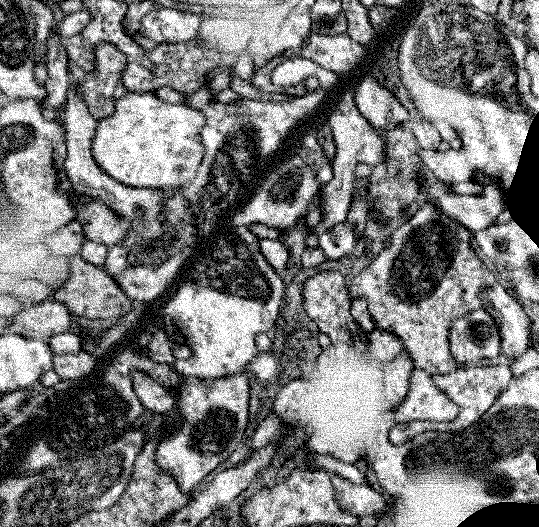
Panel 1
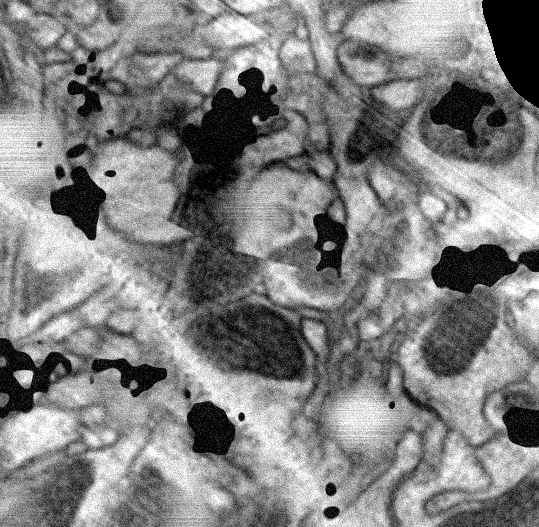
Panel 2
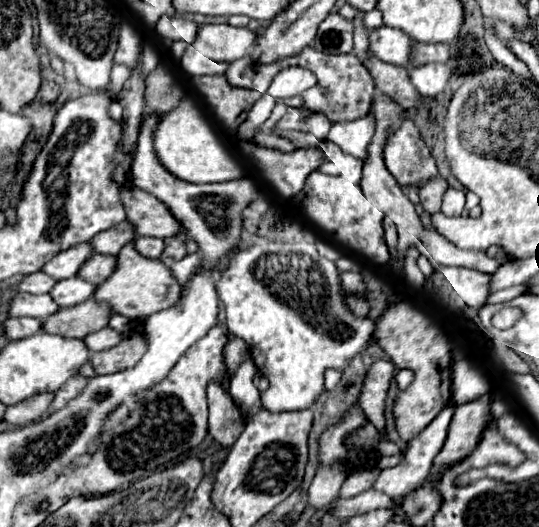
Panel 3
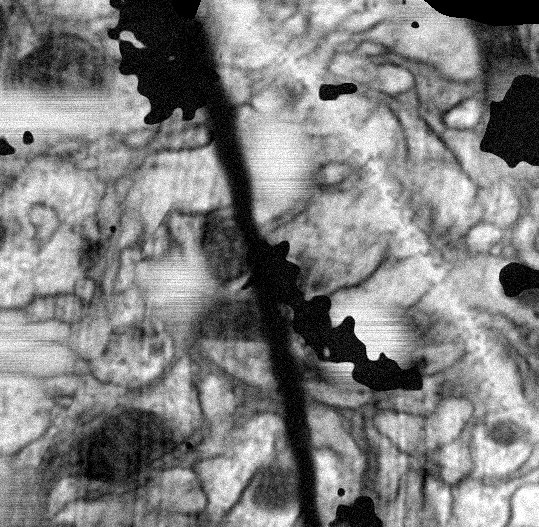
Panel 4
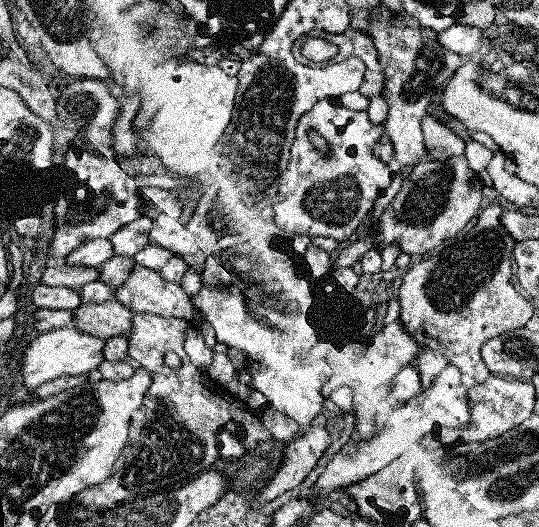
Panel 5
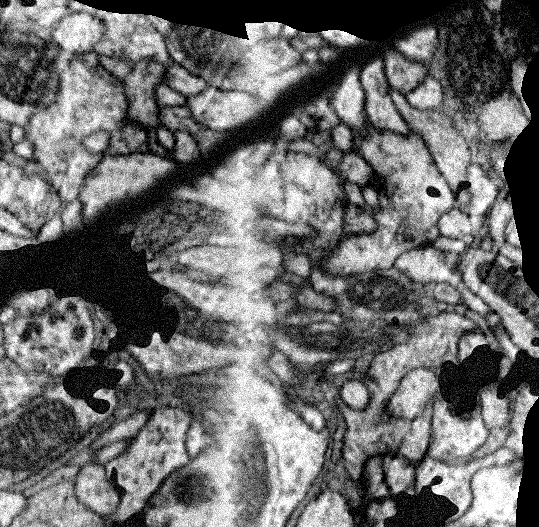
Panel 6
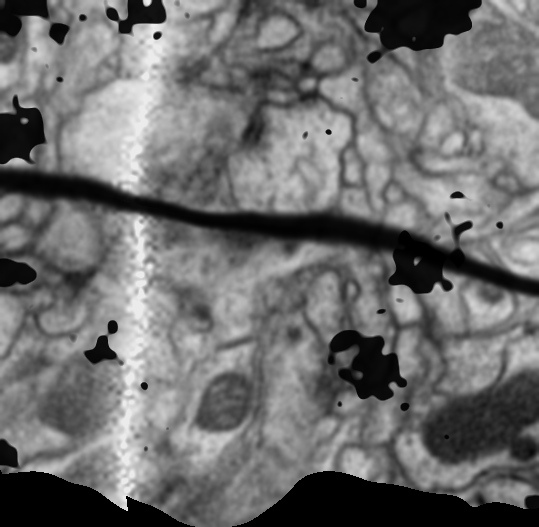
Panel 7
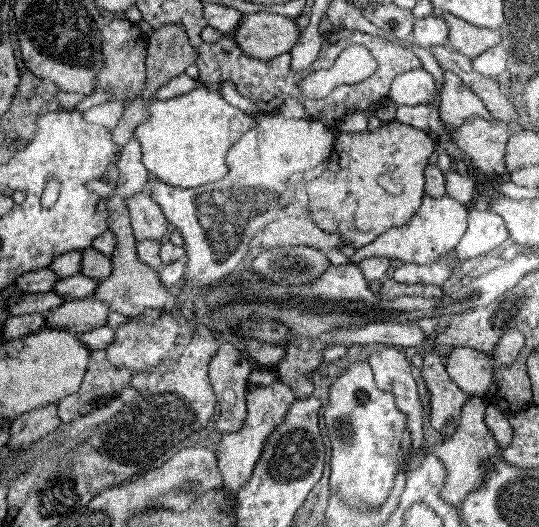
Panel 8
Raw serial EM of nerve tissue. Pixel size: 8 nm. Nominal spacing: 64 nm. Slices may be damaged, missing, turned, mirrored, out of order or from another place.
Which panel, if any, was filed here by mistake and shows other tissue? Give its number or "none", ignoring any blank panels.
none

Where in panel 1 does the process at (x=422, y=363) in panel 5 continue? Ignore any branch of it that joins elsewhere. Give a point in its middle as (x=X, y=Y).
(x=396, y=376)

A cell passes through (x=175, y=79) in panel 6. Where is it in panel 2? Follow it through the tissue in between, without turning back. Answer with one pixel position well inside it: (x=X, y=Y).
(x=146, y=70)

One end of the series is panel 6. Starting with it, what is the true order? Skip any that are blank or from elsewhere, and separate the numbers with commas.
6, 4, 8, 7, 3, 1, 2, 5

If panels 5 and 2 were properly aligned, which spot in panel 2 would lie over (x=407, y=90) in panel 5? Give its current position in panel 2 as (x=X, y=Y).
(x=354, y=148)

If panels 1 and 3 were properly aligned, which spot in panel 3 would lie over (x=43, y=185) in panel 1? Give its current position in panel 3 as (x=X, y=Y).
(x=107, y=179)

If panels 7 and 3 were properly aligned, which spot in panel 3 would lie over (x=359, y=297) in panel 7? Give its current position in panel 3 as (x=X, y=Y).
(x=414, y=381)

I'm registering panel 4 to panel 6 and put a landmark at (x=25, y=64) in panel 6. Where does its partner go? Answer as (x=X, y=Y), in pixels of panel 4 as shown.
(x=62, y=77)

